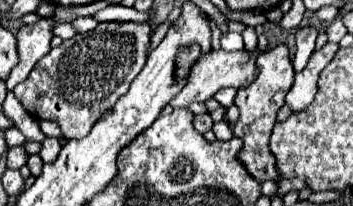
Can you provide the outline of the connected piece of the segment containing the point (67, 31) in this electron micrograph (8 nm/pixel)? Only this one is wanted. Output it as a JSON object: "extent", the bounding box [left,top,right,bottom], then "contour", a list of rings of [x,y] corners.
{"extent":[53,23,77,40],"contour":[[[61,23],[55,25],[53,34],[59,36],[62,40],[67,40],[76,35],[77,31],[71,23]]]}

